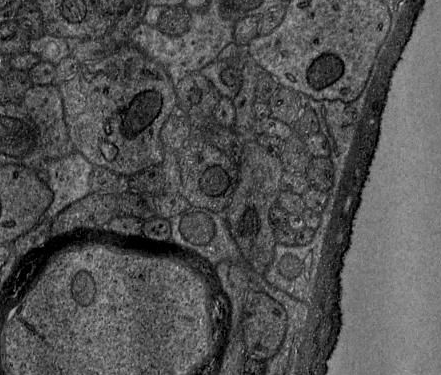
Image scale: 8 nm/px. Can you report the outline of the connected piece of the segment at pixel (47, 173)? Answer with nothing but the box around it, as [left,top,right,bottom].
[43,151,94,219]

